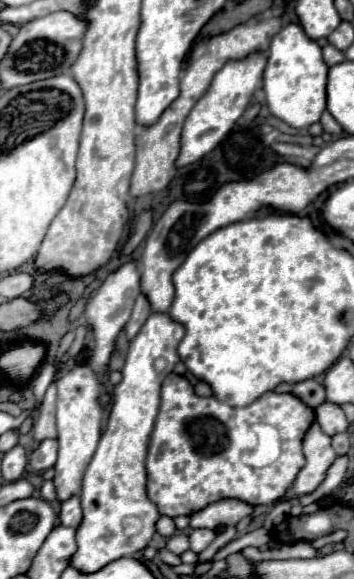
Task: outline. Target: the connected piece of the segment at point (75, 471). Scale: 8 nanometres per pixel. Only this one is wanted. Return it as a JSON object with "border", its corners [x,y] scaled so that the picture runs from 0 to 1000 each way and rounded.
{"border":[[[209,630],[169,658],[164,658],[164,693],[158,693],[158,731],[164,731],[164,796],[153,803],[158,820],[158,848],[164,865],[186,865],[209,851],[226,848],[237,813],[277,772],[282,734],[288,734],[288,699],[277,686],[288,679],[288,665],[254,630]]]}

